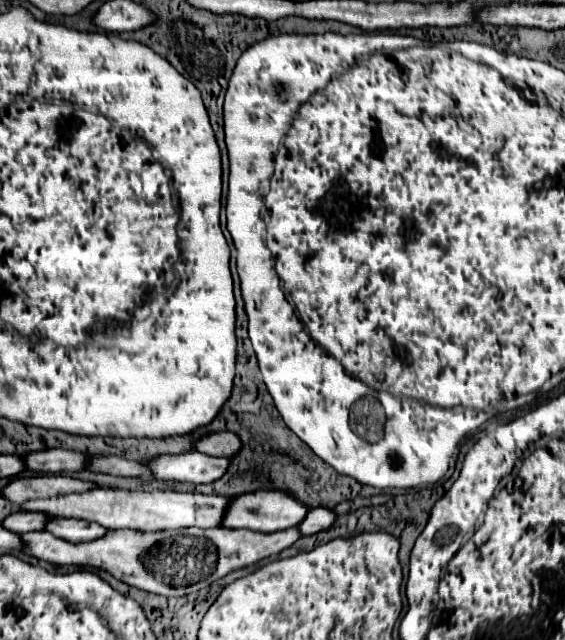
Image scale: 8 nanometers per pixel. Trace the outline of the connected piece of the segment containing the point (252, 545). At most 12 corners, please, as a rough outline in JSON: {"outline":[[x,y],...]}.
{"outline":[[296,527],[106,531],[68,543],[20,535],[52,565],[110,571],[182,597],[278,555]]}

